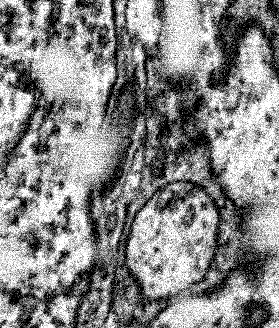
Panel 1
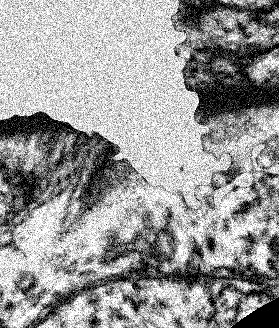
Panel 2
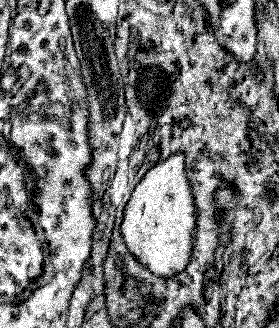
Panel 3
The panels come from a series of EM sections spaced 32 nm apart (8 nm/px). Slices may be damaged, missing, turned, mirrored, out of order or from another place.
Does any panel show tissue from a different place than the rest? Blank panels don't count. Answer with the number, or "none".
none

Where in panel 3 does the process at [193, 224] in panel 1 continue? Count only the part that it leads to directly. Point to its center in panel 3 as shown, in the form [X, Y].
[153, 216]

